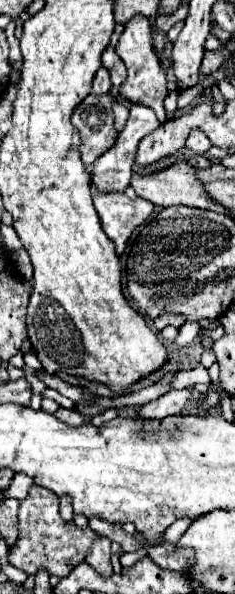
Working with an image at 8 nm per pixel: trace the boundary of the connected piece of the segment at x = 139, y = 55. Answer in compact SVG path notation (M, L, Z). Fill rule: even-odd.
M135 16L131 22L127 22L125 32L123 32L115 50L127 66L127 80L121 84L121 96L131 100L133 104L151 106L155 110L159 122L165 122L167 114L165 114L165 108L163 108L163 100L167 96L167 76L165 76L165 72L159 64L159 58L153 50L153 44L151 44L149 20L141 18L141 16Z

